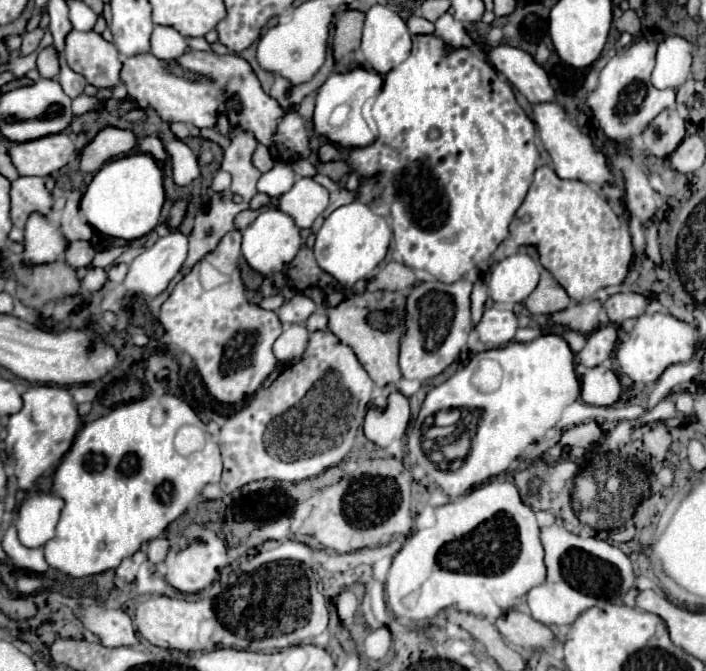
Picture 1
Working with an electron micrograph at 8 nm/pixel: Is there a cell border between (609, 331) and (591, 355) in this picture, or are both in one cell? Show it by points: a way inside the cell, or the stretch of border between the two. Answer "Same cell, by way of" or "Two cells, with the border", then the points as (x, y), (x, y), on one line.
Same cell, by way of (592, 349)

